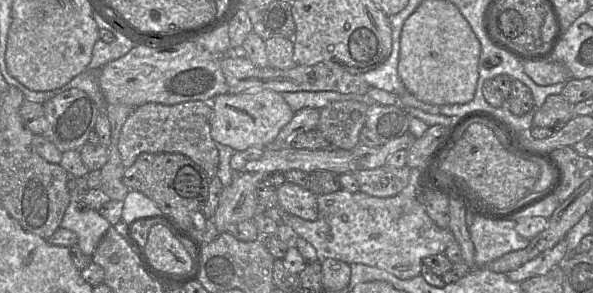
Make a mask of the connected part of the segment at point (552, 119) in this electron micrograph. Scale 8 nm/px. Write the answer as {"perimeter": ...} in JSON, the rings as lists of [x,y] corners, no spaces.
{"perimeter":[[[561,94],[549,95],[543,105],[536,110],[532,126],[560,129],[573,118],[574,105]]]}

